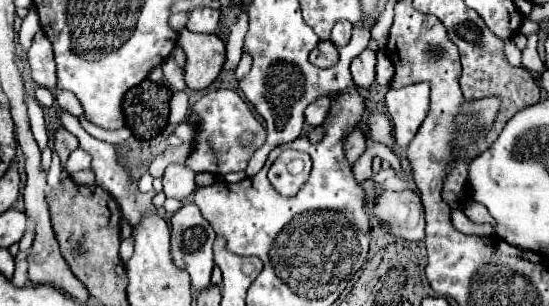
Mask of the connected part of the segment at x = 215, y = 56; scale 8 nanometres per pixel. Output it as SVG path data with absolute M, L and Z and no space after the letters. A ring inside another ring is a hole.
M187 28L179 32L177 44L187 54L185 84L191 90L207 88L225 64L225 44L215 34L193 34Z

